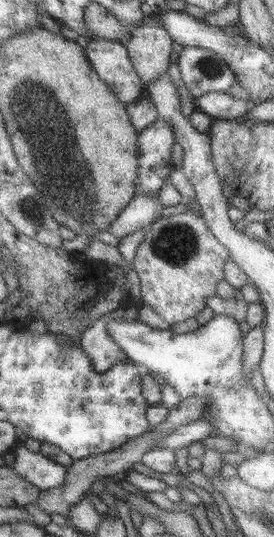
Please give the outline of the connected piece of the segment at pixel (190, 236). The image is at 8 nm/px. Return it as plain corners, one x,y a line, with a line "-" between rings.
183,210
182,213
161,217
146,231
143,240
136,247
132,262
133,270
140,278
140,298
155,314
168,325
194,318
205,306
205,299
216,294
216,284
224,279
223,267
229,253
208,229
204,218
198,213

